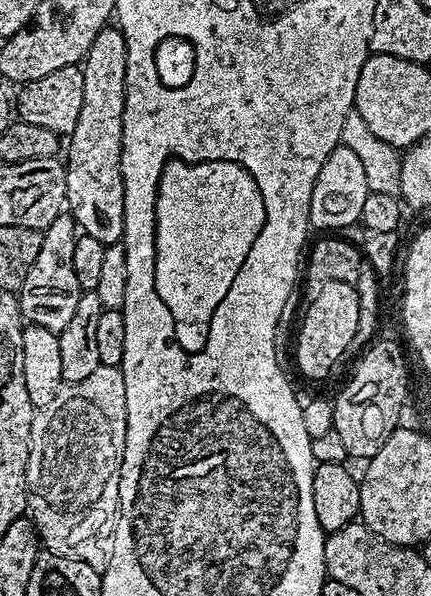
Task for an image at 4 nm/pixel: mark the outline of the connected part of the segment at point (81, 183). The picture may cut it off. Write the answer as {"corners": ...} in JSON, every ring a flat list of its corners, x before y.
{"corners":[[106,26,98,33,98,37,94,37,94,45,90,45,87,55,82,60,82,70,84,72,82,114,78,117,78,125,74,125,74,133,66,143,66,155,68,151,66,207,83,234,94,237,94,241,105,245,119,243,124,237,124,186,120,168,122,153,120,142,122,141,122,113,126,101,126,41,119,26]]}

